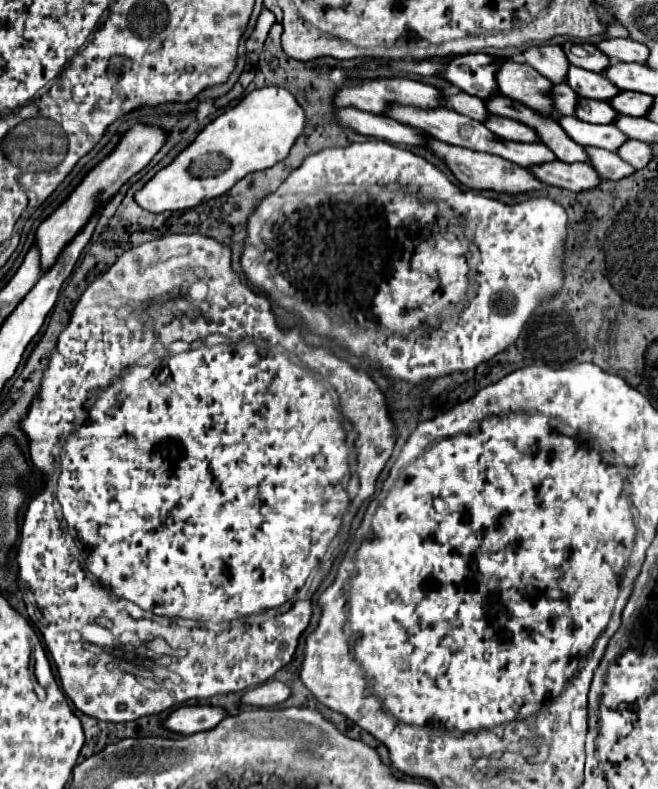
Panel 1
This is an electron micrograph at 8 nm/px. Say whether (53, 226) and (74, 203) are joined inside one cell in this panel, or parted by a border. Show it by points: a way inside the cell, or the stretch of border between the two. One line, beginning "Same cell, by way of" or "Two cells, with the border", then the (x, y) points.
Same cell, by way of (68, 218)

